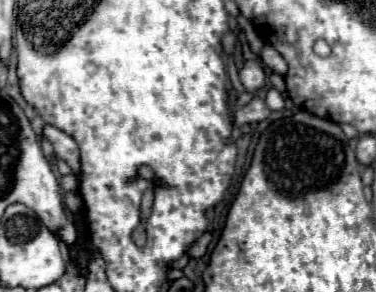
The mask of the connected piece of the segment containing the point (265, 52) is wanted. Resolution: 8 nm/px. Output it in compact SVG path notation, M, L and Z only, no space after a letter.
M263 44L261 48L261 62L273 70L275 74L285 74L287 72L287 62L285 58L271 46L271 44Z

